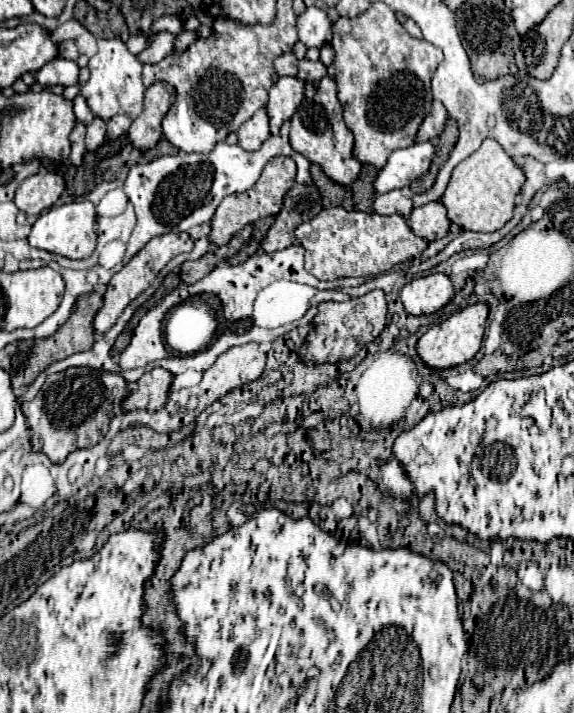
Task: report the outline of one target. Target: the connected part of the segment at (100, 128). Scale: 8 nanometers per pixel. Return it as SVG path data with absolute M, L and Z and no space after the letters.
M96 117L88 125L88 133L86 133L86 147L88 147L88 151L98 149L104 143L104 137L106 137L106 123L100 117Z

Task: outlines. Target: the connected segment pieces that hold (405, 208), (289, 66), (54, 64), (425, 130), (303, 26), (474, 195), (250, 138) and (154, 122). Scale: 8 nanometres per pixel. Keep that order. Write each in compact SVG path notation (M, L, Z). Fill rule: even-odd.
M394 189L390 193L376 195L374 209L380 215L394 215L394 213L398 213L402 217L410 217L414 205L412 205L412 197L404 195L402 189Z
M286 53L286 55L280 55L276 61L274 61L274 67L276 67L276 73L282 77L282 75L290 75L294 77L298 73L298 59L294 57L294 53Z
M56 57L48 61L42 69L34 71L34 79L40 85L54 87L54 85L74 85L78 81L78 65L74 61L68 61L64 57Z
M434 101L432 103L432 111L426 115L424 123L420 125L418 129L418 135L416 135L416 141L434 141L442 131L444 131L444 123L448 119L448 113L446 113L446 107L440 103L440 101Z
M308 7L298 17L298 35L306 47L328 45L332 39L332 31L330 31L330 21L326 17L326 11L318 7Z
M486 139L476 153L472 153L452 171L442 203L448 209L450 221L462 225L466 231L496 231L512 219L514 199L524 181L524 171L512 161L512 157L508 157L494 139Z
M258 109L252 119L248 119L238 129L238 145L246 151L256 151L270 137L270 125L266 117L266 109Z
M160 81L154 83L146 89L146 101L144 101L144 111L140 117L136 117L132 121L132 127L128 131L130 141L136 149L146 151L152 149L160 137L162 137L162 119L168 113L168 109L172 107L176 99L176 91L168 83Z

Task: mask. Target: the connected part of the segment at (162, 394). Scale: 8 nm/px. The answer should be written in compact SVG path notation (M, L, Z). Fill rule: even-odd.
M152 369L148 373L144 373L138 379L138 387L136 391L132 391L122 407L124 411L132 411L132 409L148 409L148 411L158 411L166 405L168 401L168 391L172 385L172 373L166 369Z

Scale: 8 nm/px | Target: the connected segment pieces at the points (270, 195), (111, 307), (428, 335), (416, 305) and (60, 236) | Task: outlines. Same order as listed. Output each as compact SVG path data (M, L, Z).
M274 157L262 171L260 179L256 181L256 185L244 193L236 193L236 195L228 195L216 209L216 215L212 219L212 233L210 233L210 241L216 245L226 245L234 233L238 233L244 225L254 223L262 217L270 217L270 215L278 215L282 205L284 205L284 195L288 193L288 189L294 185L294 177L296 177L296 163L290 157Z
M166 233L166 235L154 237L140 253L136 253L136 255L124 265L124 269L118 271L118 273L110 279L108 291L106 291L106 295L104 295L104 305L102 305L102 309L98 311L98 315L96 315L96 319L94 319L94 329L96 329L96 333L104 333L106 329L114 327L116 321L118 321L118 317L122 315L122 311L124 311L140 293L144 293L144 291L154 283L154 279L156 279L156 275L160 273L160 269L162 269L170 259L174 259L176 255L180 255L180 253L184 253L184 251L190 251L190 249L194 249L194 241L192 241L192 237L190 237L188 233Z
M478 303L478 305L470 305L462 311L458 311L444 323L430 327L418 339L418 345L416 345L416 351L418 351L420 359L424 361L424 365L432 367L432 369L448 369L448 367L456 367L456 365L470 361L480 349L484 329L486 329L486 317L488 317L488 305Z
M444 273L412 279L400 291L404 309L410 315L430 315L442 309L452 297L454 297L454 289L448 275Z
M76 200L68 205L50 207L48 211L40 213L28 241L36 249L44 249L68 259L86 259L96 249L94 223L96 223L96 207L90 201Z

